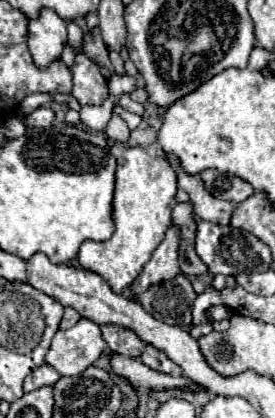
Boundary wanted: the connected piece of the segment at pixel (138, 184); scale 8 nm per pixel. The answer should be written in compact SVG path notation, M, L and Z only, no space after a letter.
M127 146L123 150L123 154L117 158L117 180L115 180L115 200L113 200L113 220L115 220L115 232L109 240L105 242L93 242L93 240L85 240L79 248L77 260L85 270L91 270L95 274L99 274L113 292L121 294L123 288L131 286L133 280L141 274L143 266L151 260L155 248L163 242L165 238L165 230L171 226L171 212L175 202L175 194L177 194L177 174L171 168L171 164L167 162L167 158L161 156L153 156L149 154L145 148L141 146Z

